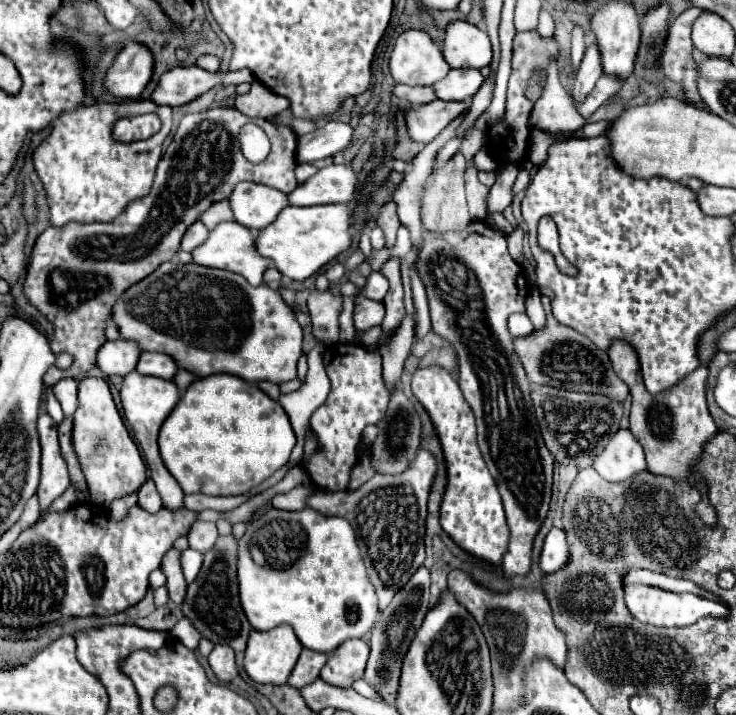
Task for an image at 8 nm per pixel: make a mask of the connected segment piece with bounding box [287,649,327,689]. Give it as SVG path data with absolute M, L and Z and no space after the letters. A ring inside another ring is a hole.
M301 651L299 655L299 661L293 669L293 673L289 675L287 683L289 687L297 687L297 689L303 689L305 685L313 683L315 677L319 677L319 671L321 667L327 663L327 655L317 655L313 651Z

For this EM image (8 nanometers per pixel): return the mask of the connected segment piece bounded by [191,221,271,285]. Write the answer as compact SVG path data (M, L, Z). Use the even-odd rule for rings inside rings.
M223 221L219 223L207 237L207 241L203 245L199 245L193 253L193 263L197 265L205 265L205 267L217 267L217 269L227 269L233 273L243 275L251 285L261 285L261 275L267 269L267 265L271 261L267 261L265 257L261 257L255 249L255 233L249 231L247 227L241 227L235 221Z

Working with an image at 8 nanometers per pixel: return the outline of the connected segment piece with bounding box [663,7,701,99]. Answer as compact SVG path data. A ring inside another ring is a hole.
M691 7L683 11L669 29L669 39L665 45L665 57L663 57L663 71L669 79L683 85L687 99L699 99L697 93L697 63L691 55L691 25L697 19L701 9Z

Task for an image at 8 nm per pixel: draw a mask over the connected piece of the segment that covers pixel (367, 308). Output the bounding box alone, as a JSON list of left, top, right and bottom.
[355,295,385,333]

